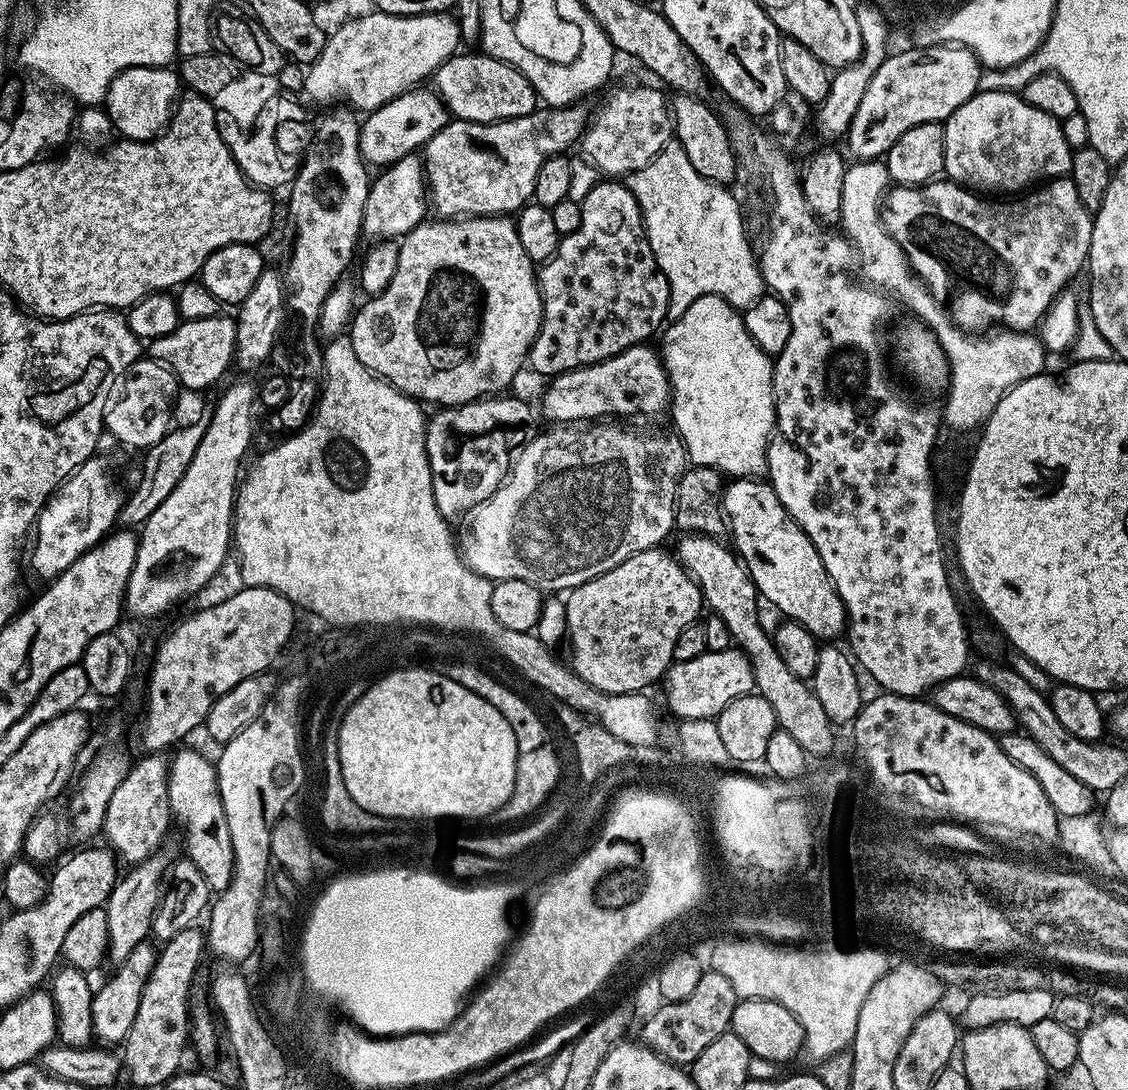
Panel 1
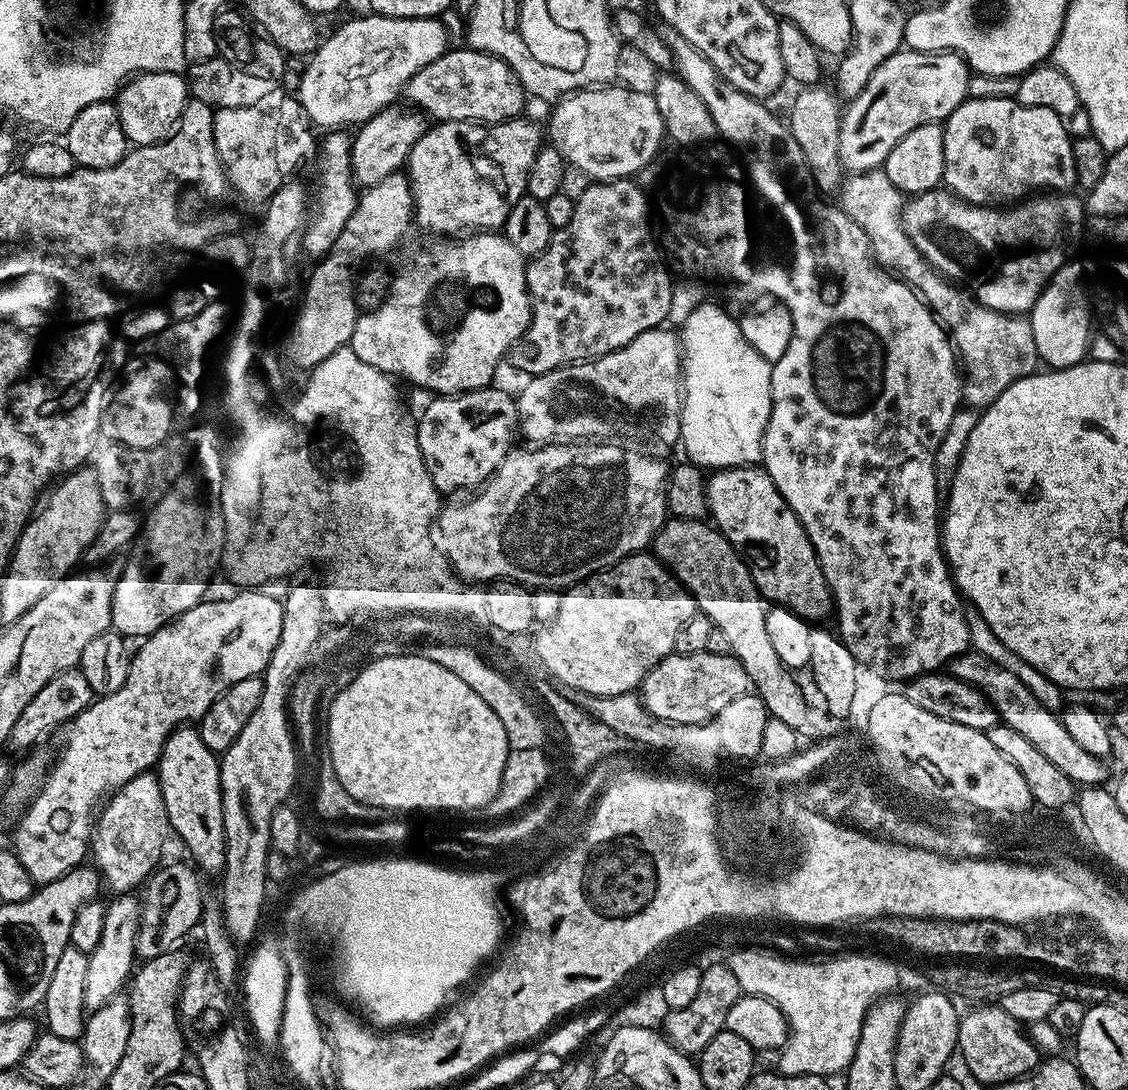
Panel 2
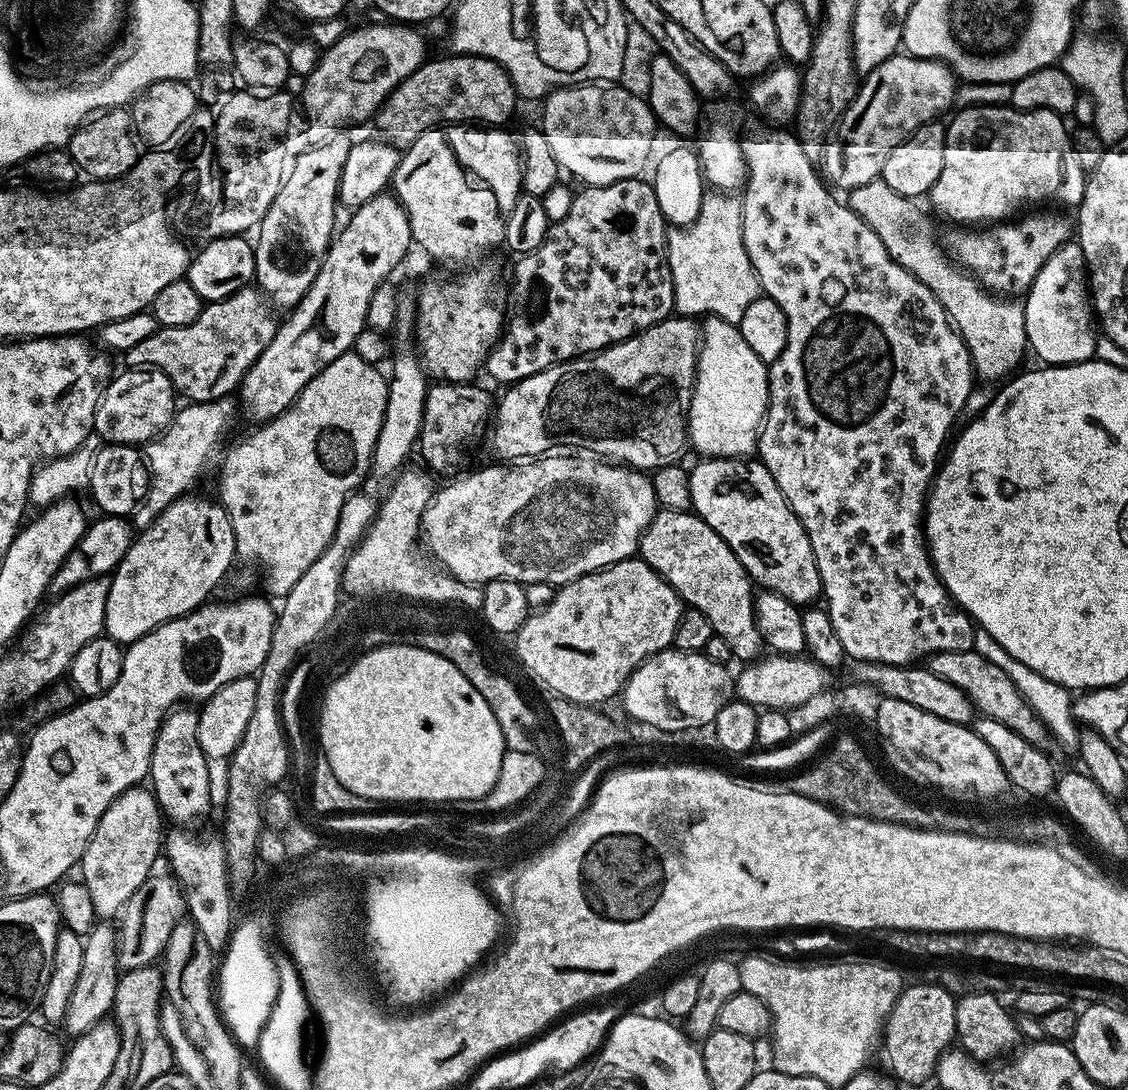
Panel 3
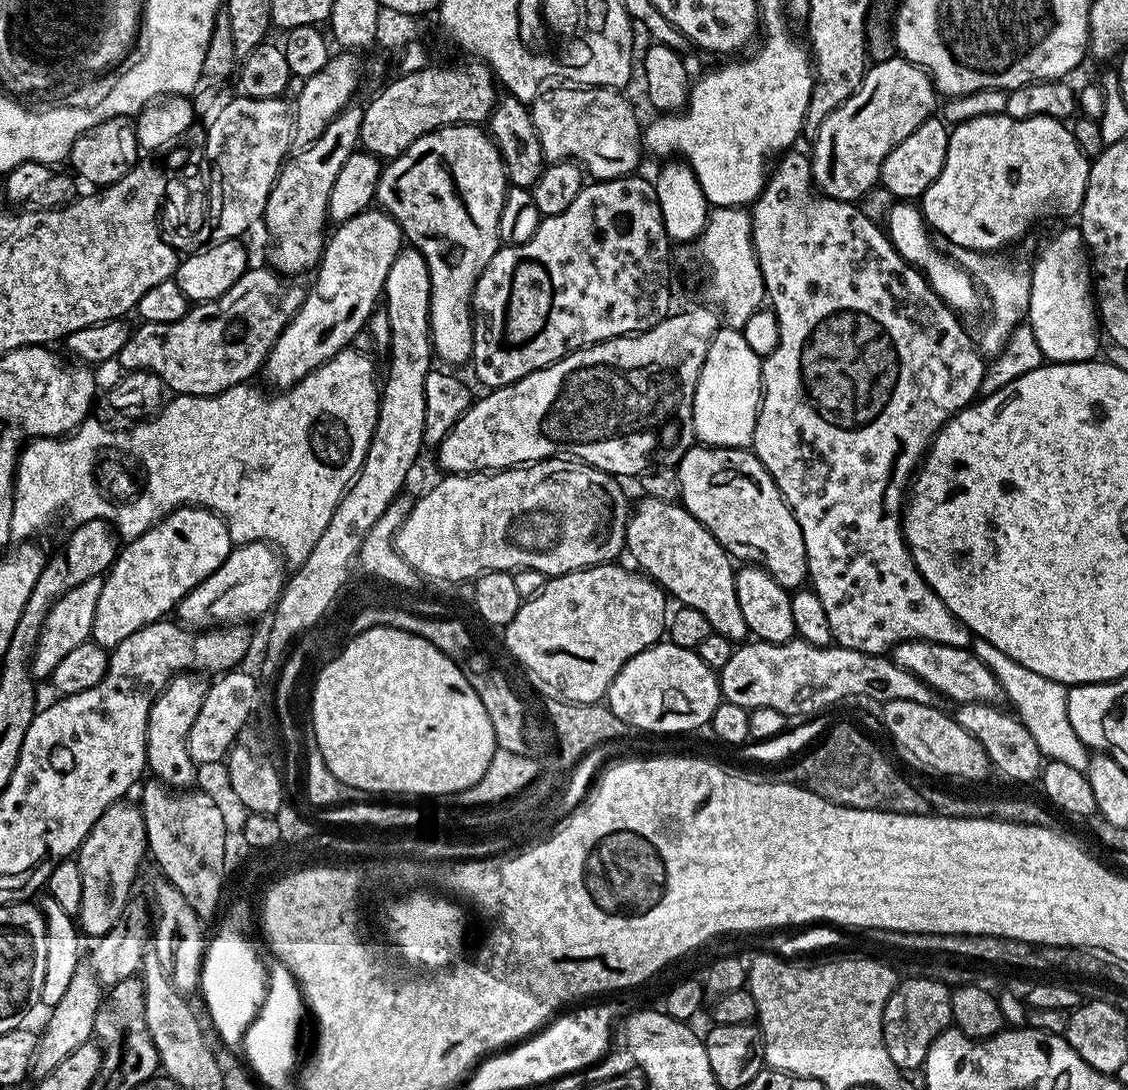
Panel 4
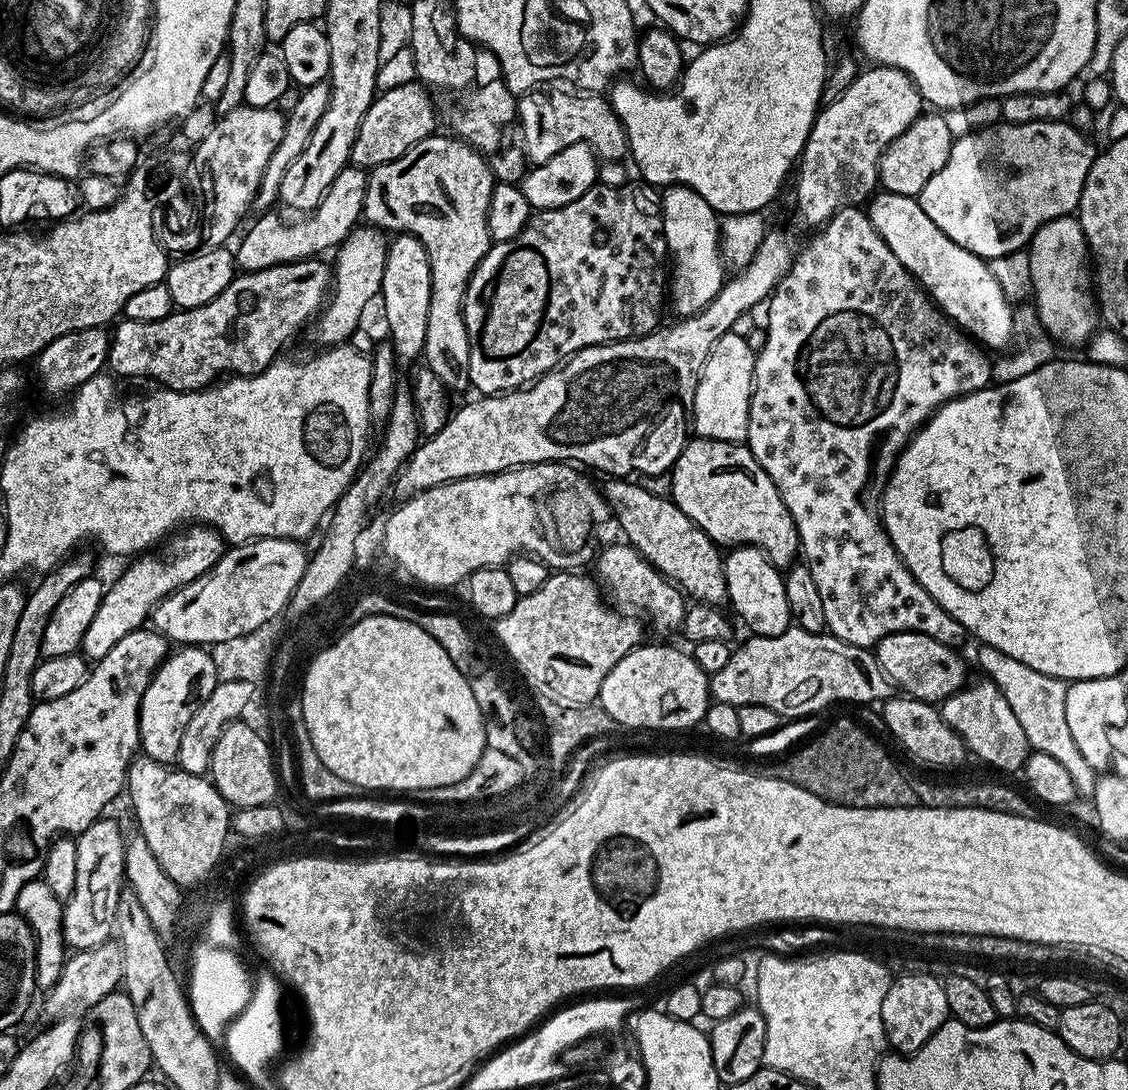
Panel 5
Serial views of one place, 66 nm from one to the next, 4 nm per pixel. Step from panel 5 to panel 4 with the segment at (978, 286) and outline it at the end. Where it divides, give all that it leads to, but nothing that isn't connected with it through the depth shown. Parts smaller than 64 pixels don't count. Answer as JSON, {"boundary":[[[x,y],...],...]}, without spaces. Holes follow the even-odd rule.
{"boundary":[[[896,202],[896,203],[893,203],[892,206],[887,211],[886,231],[887,231],[887,234],[888,234],[888,239],[891,240],[892,245],[894,247],[896,247],[896,249],[898,250],[898,254],[900,255],[900,257],[902,257],[902,259],[905,260],[905,262],[907,262],[908,264],[911,264],[912,267],[919,268],[920,271],[924,273],[924,276],[926,277],[926,279],[928,279],[928,285],[932,289],[934,289],[934,291],[936,291],[936,293],[940,296],[940,299],[943,300],[944,303],[947,304],[948,307],[951,308],[953,312],[955,312],[957,314],[965,314],[964,312],[976,312],[976,311],[979,310],[979,308],[980,308],[980,294],[981,294],[981,298],[982,298],[982,292],[981,292],[980,288],[979,288],[979,290],[976,289],[977,281],[974,279],[974,276],[973,276],[974,281],[972,281],[972,276],[971,276],[970,273],[967,272],[966,269],[959,268],[959,266],[956,265],[955,262],[951,260],[950,257],[943,256],[943,254],[940,253],[939,250],[936,249],[934,245],[932,245],[931,238],[933,239],[933,237],[930,235],[930,229],[929,229],[928,225],[924,223],[924,214],[923,214],[923,212],[920,211],[919,207],[917,207],[917,205],[915,203],[912,203],[912,202]]]}

